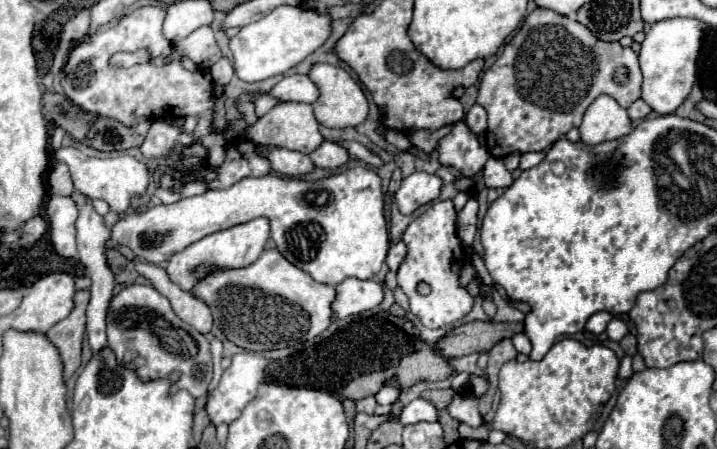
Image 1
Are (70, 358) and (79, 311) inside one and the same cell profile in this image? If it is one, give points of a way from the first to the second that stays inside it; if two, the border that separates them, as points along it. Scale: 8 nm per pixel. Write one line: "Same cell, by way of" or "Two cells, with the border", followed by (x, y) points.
Same cell, by way of (76, 335)

